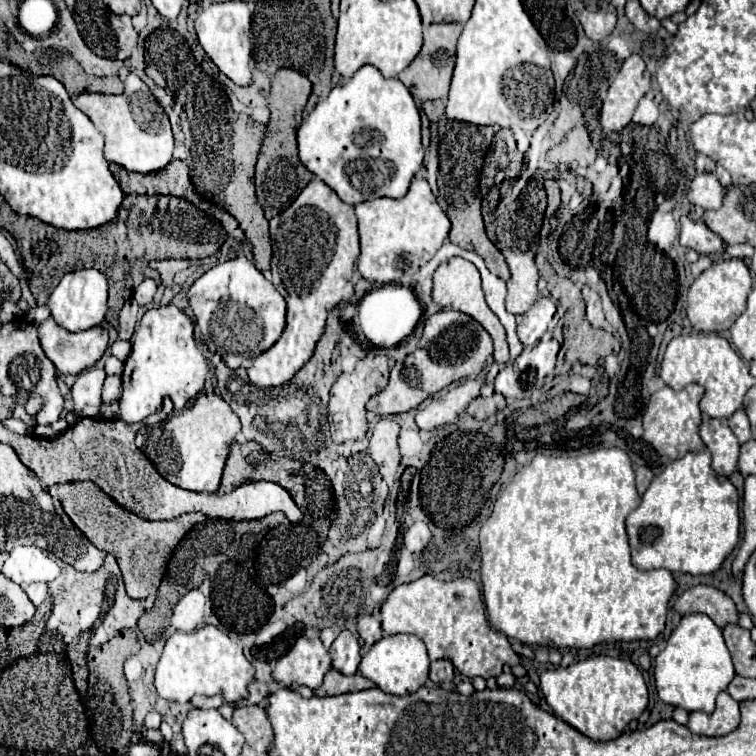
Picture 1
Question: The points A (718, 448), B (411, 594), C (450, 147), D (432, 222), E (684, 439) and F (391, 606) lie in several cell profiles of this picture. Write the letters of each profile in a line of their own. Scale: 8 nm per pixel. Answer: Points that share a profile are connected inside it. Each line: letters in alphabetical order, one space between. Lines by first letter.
A
B F
C
D
E

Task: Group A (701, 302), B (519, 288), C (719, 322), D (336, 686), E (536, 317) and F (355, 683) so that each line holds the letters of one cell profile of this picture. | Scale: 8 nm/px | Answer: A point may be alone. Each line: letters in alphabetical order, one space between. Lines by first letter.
A C
B
D F
E

